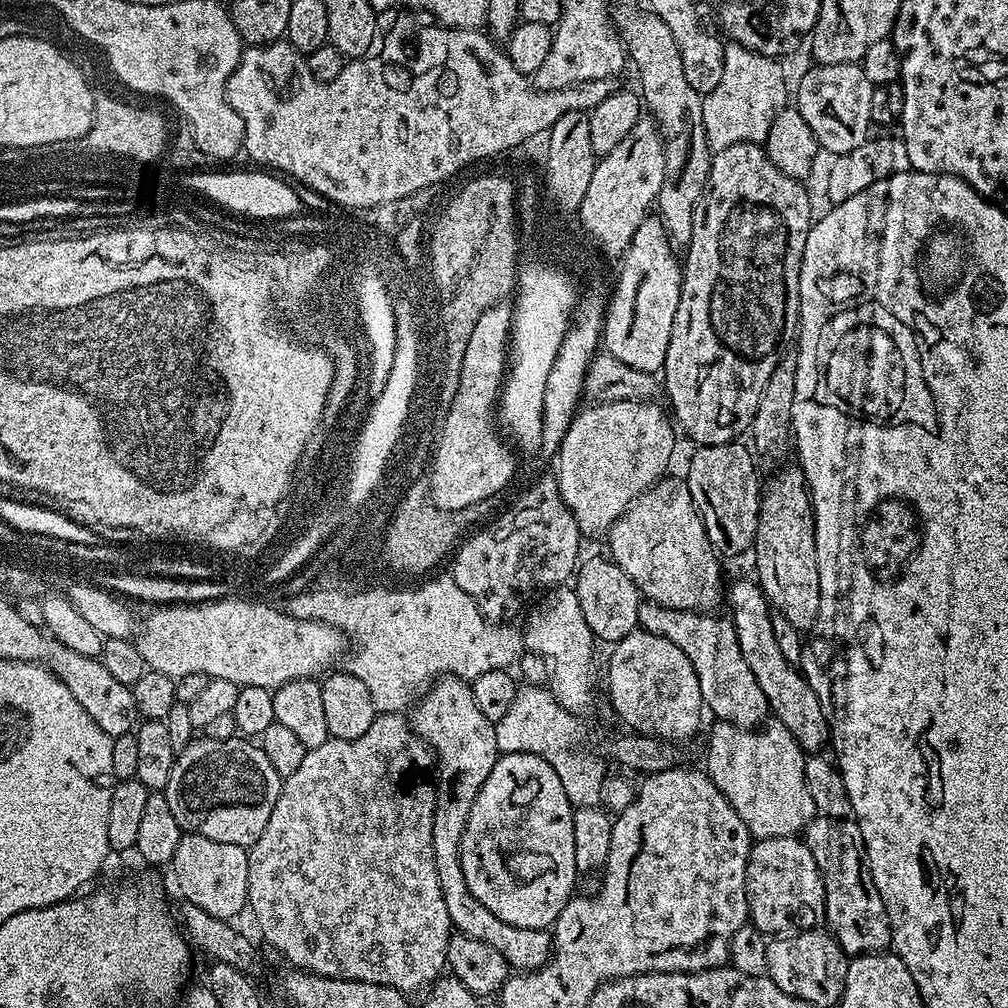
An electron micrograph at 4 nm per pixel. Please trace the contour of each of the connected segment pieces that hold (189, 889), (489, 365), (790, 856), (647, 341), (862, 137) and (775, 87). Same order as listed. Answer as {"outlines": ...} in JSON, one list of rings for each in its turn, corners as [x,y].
{"outlines":[[[[184,832],[170,865],[177,890],[187,903],[206,910],[206,914],[214,914],[219,920],[235,921],[235,916],[248,908],[248,853],[248,848],[234,846],[234,842],[214,842],[214,838]]],[[[499,302],[489,306],[475,323],[468,344],[468,356],[464,356],[464,376],[460,380],[460,396],[452,404],[452,416],[444,427],[444,440],[440,440],[440,457],[436,459],[436,477],[432,479],[431,499],[443,511],[456,512],[482,502],[491,496],[499,497],[500,491],[512,480],[516,472],[517,457],[500,441],[498,429],[498,401],[509,367],[509,336],[512,326],[513,305]]],[[[795,836],[756,840],[746,862],[746,902],[748,918],[760,932],[765,934],[788,934],[793,930],[817,927],[824,920],[824,883],[822,874],[814,862],[803,839]]],[[[658,218],[644,219],[638,230],[634,230],[634,238],[619,264],[620,273],[616,276],[616,282],[614,278],[604,316],[603,351],[618,358],[618,362],[632,366],[634,370],[659,373],[670,346],[674,314],[678,314],[680,287],[684,281],[677,249],[668,241],[664,223]]],[[[859,63],[854,64],[816,64],[800,80],[796,88],[795,108],[800,111],[802,118],[806,118],[810,130],[814,130],[814,138],[817,145],[832,151],[834,155],[841,156],[857,146],[862,146],[870,138],[870,131],[873,127],[872,115],[870,114],[870,98],[872,97],[873,85],[870,78],[860,69]]],[[[727,43],[724,69],[716,88],[703,97],[703,129],[714,152],[738,144],[762,144],[780,109],[787,105],[786,78],[775,57],[764,56],[740,44]]]]}

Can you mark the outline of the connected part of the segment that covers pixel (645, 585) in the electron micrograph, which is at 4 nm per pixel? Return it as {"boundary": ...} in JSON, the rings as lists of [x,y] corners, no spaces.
{"boundary":[[[668,479],[657,480],[612,523],[606,533],[607,551],[611,560],[626,570],[626,574],[630,574],[630,582],[638,586],[645,601],[683,612],[715,613],[719,609],[716,607],[719,604],[721,607],[726,600],[726,579],[720,573],[720,564],[716,561],[718,553],[706,534],[706,526],[694,506],[694,498],[690,498],[687,483],[683,479]]]}

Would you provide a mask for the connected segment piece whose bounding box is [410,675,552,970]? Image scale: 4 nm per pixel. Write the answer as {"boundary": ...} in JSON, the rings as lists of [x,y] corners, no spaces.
{"boundary":[[[453,675],[439,677],[417,699],[411,712],[412,728],[432,749],[434,757],[434,867],[438,869],[438,886],[442,886],[442,902],[446,902],[446,914],[450,914],[453,929],[498,950],[498,954],[506,958],[509,969],[541,968],[552,950],[551,931],[502,922],[502,918],[474,898],[470,886],[466,886],[466,876],[462,874],[460,851],[466,822],[486,778],[490,778],[490,770],[494,770],[501,755],[495,742],[496,725],[483,717],[482,710],[478,710],[469,681]]]}

